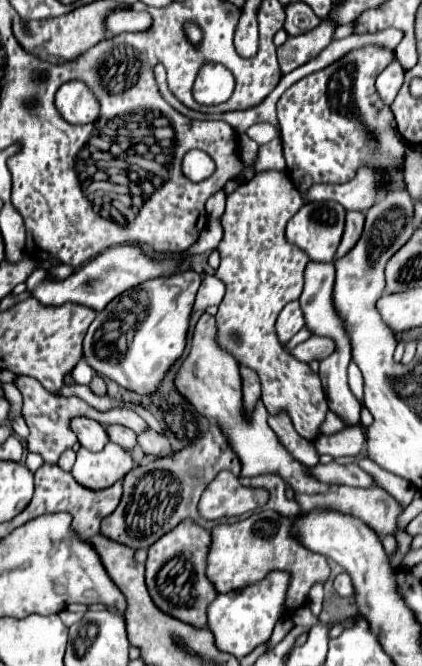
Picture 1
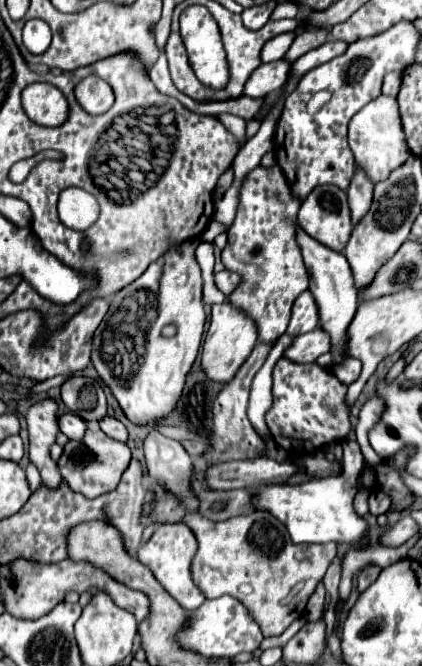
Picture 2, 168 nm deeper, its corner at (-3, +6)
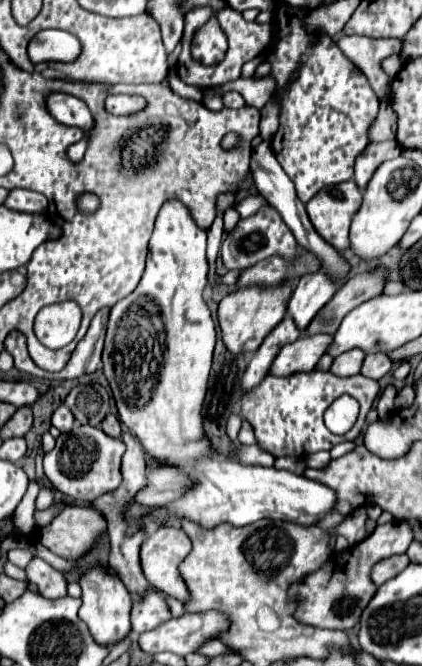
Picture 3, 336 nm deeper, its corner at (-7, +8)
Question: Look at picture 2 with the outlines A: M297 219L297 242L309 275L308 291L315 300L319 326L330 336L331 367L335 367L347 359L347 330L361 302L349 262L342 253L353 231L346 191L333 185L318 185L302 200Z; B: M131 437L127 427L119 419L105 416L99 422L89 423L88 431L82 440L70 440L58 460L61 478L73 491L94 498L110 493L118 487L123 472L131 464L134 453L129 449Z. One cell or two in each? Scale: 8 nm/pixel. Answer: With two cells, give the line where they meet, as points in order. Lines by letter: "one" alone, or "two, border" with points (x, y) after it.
A: two, border (298, 228), (302, 228), (310, 236), (333, 250), (341, 252)
B: two, border (98, 422), (99, 427), (107, 435), (119, 441), (128, 442)

